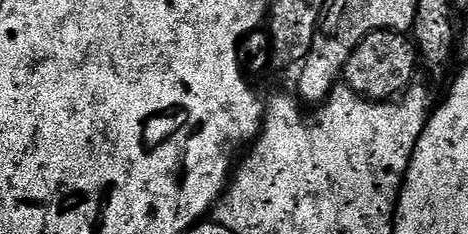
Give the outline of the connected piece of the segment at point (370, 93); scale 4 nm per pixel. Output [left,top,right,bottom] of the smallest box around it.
[342,30,417,100]

